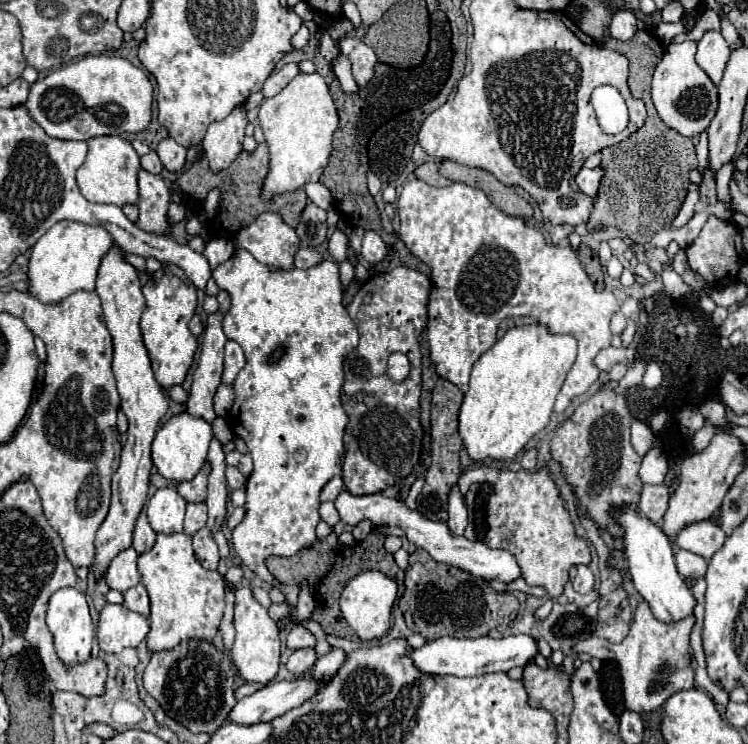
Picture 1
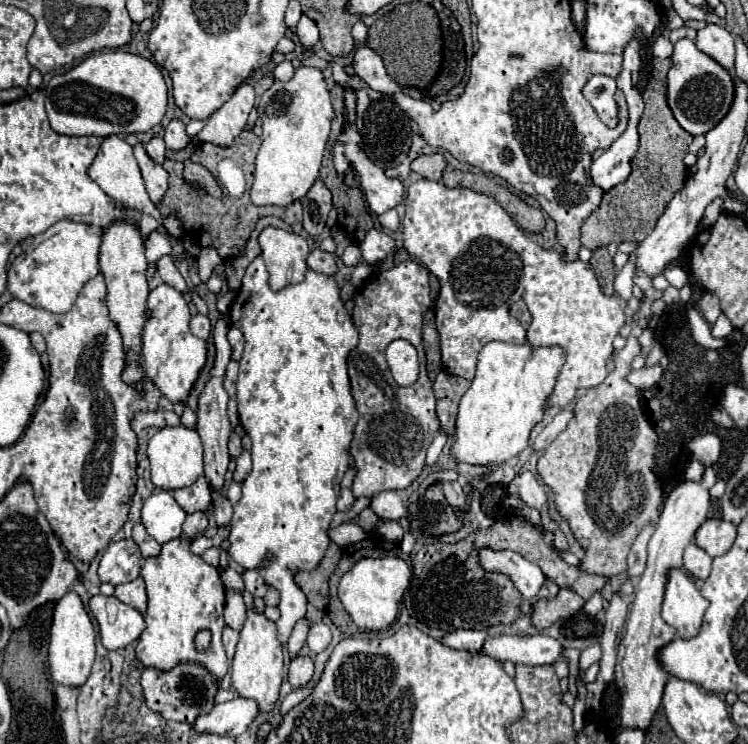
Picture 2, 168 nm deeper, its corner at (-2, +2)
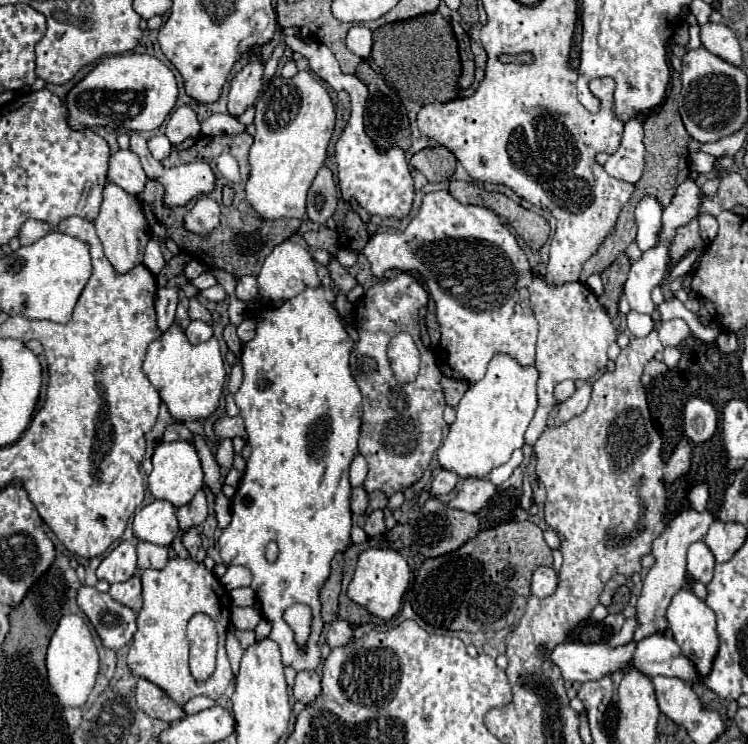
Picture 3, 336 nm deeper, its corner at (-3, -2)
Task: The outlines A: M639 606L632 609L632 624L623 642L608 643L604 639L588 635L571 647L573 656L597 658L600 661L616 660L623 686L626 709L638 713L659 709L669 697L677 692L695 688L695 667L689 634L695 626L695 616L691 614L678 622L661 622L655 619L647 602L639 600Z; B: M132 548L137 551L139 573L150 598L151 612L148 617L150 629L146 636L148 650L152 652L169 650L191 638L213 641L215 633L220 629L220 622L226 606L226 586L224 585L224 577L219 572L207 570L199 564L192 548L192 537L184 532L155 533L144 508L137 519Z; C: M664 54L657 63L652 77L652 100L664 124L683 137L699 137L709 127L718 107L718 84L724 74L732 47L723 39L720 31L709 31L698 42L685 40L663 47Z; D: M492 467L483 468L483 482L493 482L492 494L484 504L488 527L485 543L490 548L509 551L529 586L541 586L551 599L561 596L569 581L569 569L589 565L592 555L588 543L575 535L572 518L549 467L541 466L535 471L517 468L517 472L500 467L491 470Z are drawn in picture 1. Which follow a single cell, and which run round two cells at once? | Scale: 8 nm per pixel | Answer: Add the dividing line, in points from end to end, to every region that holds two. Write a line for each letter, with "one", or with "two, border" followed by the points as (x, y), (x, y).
A: one
B: two, border (156, 533), (152, 546), (138, 555)
C: two, border (697, 42), (695, 50), (696, 63), (717, 87)
D: one

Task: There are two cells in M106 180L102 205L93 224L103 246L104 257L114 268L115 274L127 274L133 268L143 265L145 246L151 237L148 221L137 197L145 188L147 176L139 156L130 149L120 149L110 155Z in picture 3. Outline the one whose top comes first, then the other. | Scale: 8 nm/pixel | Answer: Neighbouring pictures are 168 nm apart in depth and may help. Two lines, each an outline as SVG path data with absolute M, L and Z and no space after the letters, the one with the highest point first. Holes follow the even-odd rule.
M120 149L110 155L107 164L107 183L116 184L131 196L143 192L147 176L139 156L130 149Z
M106 183L103 185L102 205L93 224L103 246L104 257L114 268L115 274L127 274L133 268L143 265L145 246L151 232L137 196L131 196L116 184Z

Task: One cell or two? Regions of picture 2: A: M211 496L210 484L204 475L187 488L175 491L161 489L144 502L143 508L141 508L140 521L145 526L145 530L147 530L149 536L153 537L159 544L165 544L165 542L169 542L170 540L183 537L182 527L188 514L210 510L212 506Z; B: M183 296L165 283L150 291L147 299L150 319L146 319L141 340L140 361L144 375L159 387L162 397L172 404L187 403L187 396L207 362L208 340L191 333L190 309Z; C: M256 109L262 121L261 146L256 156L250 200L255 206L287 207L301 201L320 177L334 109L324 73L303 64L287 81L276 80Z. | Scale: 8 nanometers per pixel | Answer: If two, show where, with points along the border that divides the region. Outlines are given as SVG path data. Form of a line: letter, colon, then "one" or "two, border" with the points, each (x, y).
A: two, border (173, 491), (172, 495), (176, 503), (187, 515)
B: one
C: one

